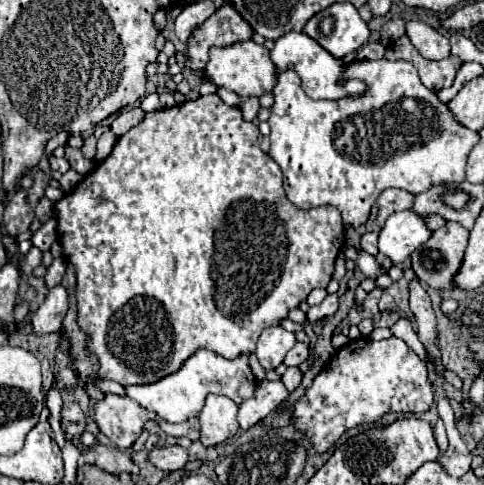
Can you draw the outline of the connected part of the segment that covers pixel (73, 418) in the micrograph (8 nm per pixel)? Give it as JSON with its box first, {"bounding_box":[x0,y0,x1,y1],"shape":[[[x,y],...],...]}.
{"bounding_box":[60,403,90,451],"shape":[[[62,403],[60,415],[62,415],[60,427],[62,427],[62,433],[66,435],[66,441],[76,445],[80,451],[90,451],[80,441],[80,435],[86,433],[86,415],[80,409],[80,405],[78,403]]]}

